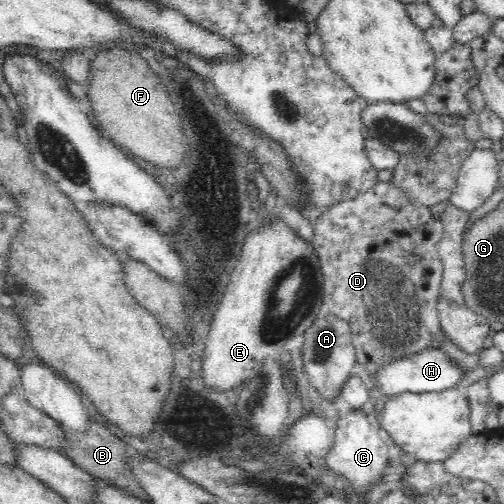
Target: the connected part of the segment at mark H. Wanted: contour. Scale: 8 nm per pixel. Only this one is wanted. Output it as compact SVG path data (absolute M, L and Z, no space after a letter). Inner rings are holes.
M428 346L419 353L402 357L379 368L375 372L373 380L382 395L388 394L393 397L402 394L402 392L442 392L459 385L461 378L466 373L467 370L450 359L442 349Z

